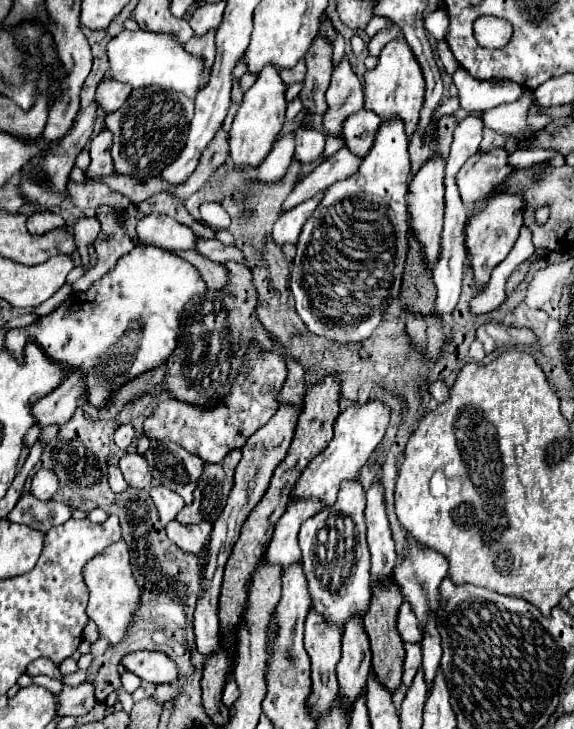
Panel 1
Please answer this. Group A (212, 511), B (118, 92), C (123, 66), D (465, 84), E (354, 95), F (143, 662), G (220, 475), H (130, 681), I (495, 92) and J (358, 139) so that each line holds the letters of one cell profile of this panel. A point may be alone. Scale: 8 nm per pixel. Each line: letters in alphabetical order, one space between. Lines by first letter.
A G
B
C
D I
E
F
H
J

